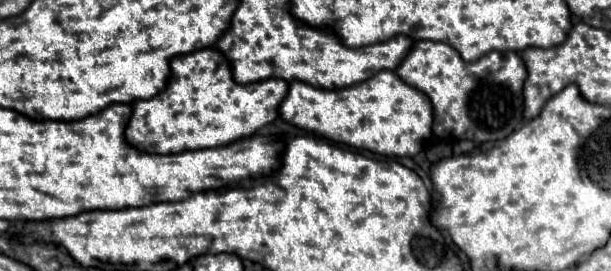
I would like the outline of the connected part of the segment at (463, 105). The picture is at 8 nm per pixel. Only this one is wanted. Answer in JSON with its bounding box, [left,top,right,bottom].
[395,41,525,143]

